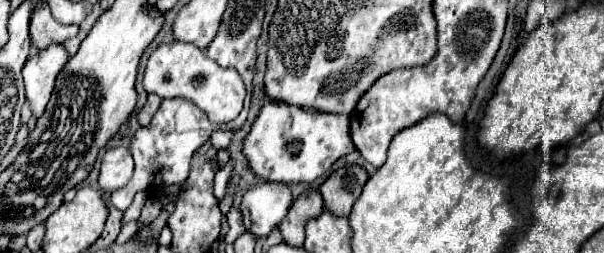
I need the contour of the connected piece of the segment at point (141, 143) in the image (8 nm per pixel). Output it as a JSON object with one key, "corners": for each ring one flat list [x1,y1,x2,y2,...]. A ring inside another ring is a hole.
{"corners":[[247,95,245,99,245,107,241,111,241,115,227,125,215,125,207,119,207,115,199,109,193,102,181,97,173,97,173,99,163,99,155,117,151,119,149,125,139,127,133,137,131,137,131,145,129,151,135,159,135,173,133,179,127,183,127,187,123,187,121,191,111,193,109,203,119,209,119,211,127,211,127,207,131,205,133,197,137,191,145,191,147,193,147,181,151,181,151,185,179,185,181,181,187,179,189,175,189,161,193,157,193,153,197,149,201,149,213,131,219,129,241,129,241,125,247,119,247,111,249,111,249,99,251,95]]}

